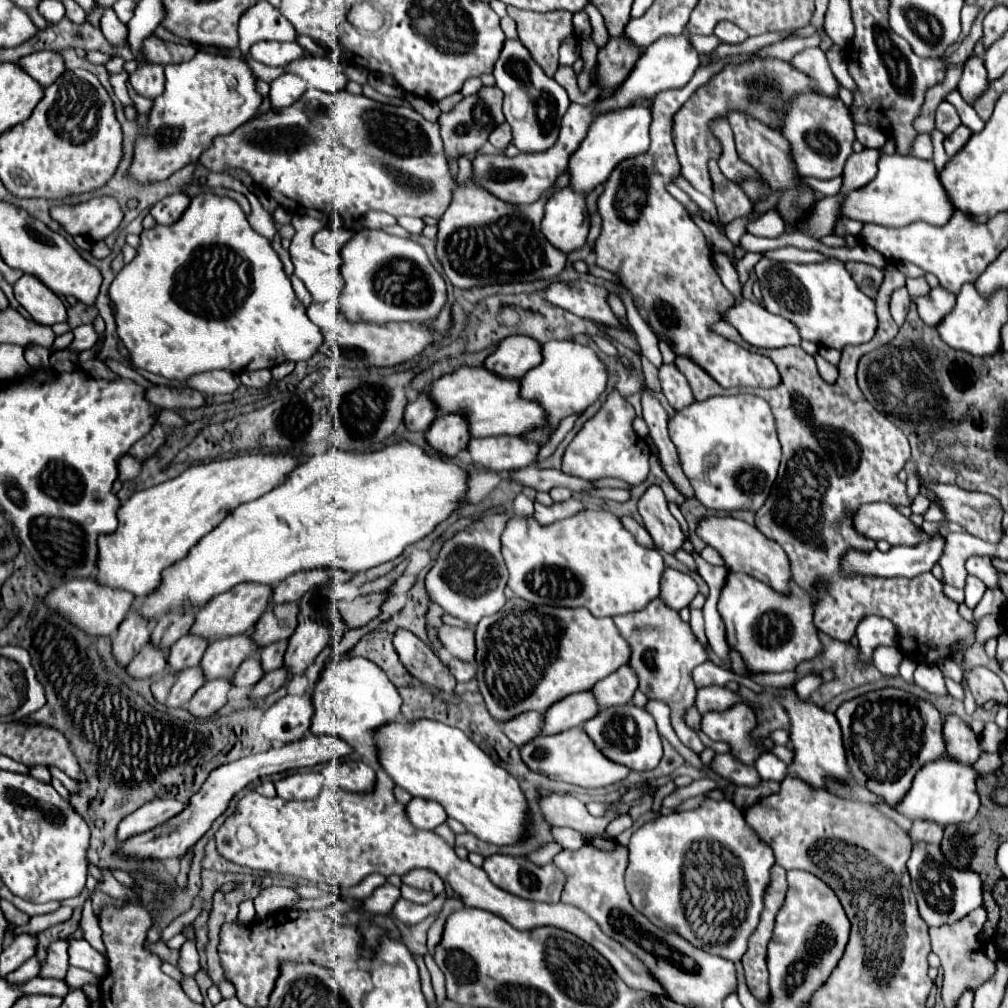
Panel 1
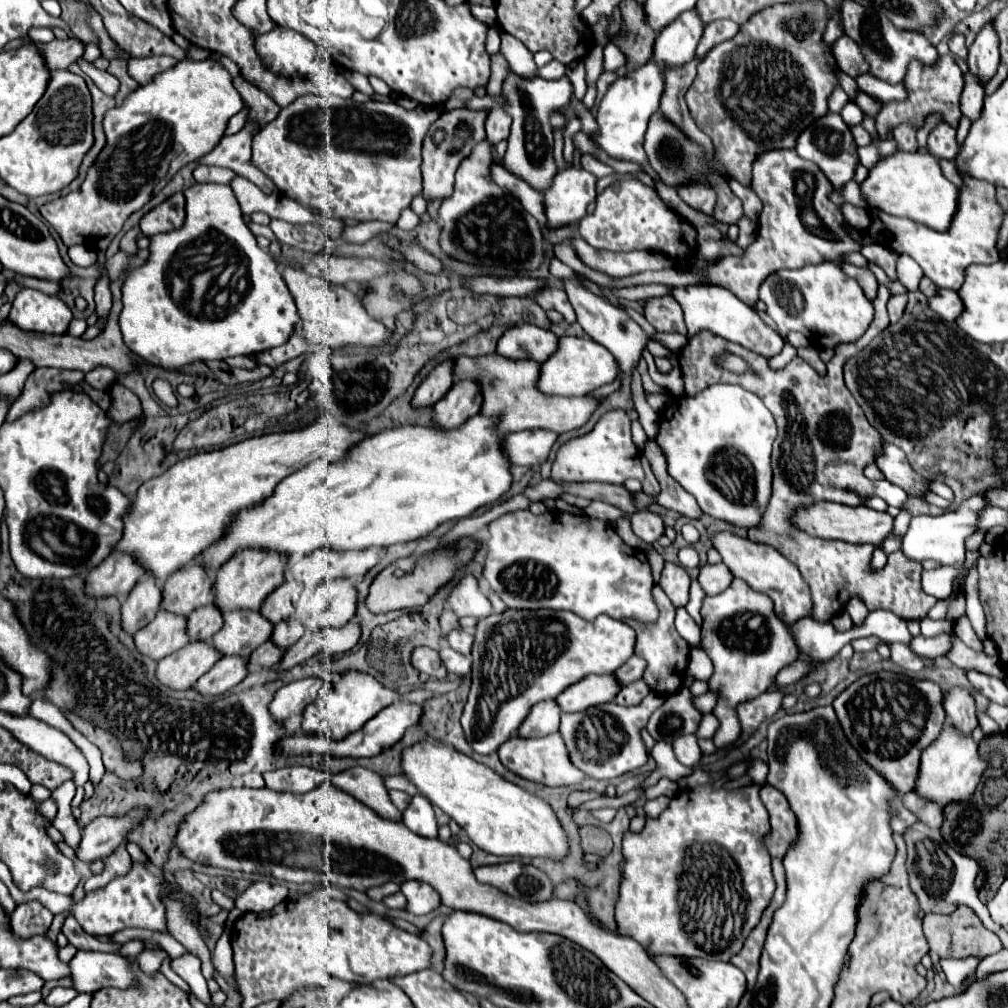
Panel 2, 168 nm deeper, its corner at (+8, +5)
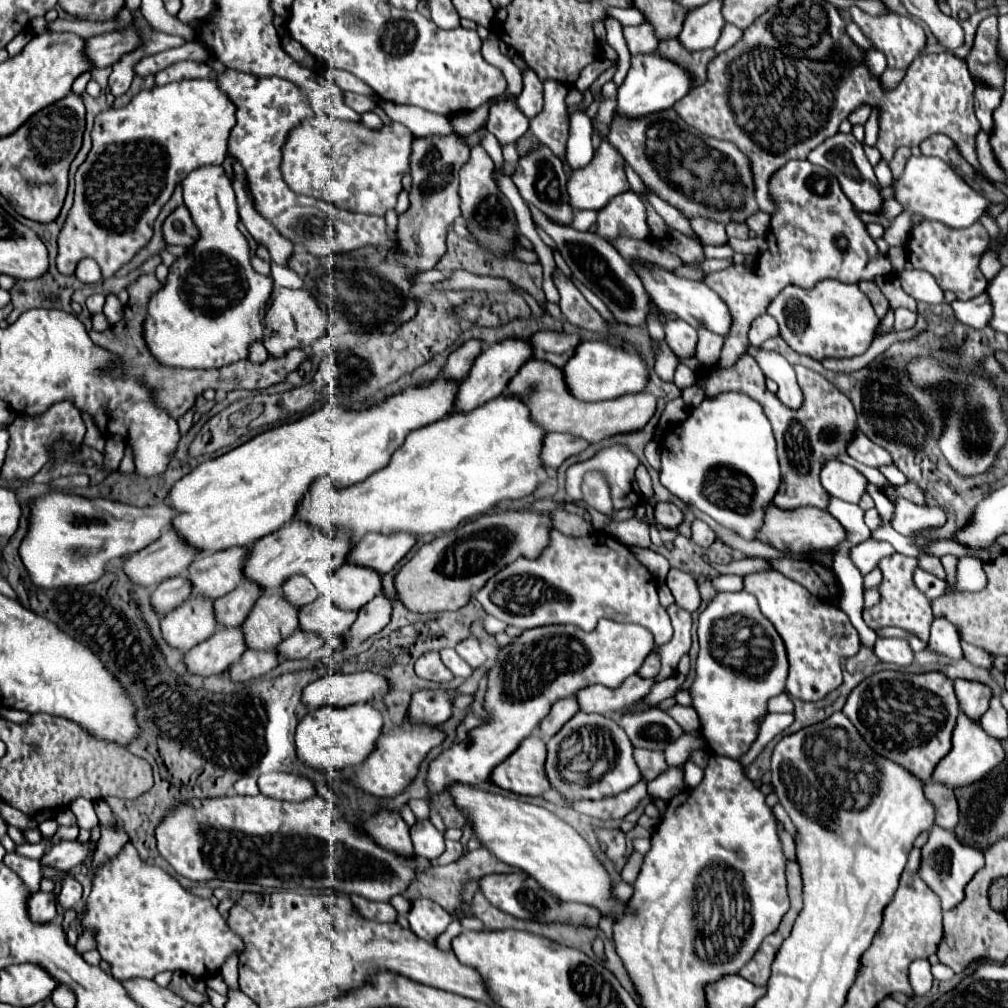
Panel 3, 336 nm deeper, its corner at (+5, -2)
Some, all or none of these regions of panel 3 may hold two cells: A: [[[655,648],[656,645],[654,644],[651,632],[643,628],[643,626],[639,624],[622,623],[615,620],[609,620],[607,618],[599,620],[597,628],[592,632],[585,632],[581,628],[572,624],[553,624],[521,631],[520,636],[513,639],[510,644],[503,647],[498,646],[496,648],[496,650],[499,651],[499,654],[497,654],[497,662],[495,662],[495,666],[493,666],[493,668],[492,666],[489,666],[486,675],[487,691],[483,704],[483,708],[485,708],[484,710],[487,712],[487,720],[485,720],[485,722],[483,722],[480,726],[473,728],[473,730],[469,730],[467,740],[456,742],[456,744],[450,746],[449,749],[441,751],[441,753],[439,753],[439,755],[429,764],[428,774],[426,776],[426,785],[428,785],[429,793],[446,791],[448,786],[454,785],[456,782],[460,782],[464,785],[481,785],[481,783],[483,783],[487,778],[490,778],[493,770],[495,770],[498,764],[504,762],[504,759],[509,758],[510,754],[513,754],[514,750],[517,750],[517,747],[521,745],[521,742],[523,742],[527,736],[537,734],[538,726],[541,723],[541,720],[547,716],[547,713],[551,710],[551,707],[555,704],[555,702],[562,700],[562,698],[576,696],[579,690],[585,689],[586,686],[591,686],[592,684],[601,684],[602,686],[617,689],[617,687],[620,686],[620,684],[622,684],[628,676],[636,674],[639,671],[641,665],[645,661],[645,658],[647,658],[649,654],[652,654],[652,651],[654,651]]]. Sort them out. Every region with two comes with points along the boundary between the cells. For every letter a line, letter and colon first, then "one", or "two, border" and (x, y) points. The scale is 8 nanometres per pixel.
A: one

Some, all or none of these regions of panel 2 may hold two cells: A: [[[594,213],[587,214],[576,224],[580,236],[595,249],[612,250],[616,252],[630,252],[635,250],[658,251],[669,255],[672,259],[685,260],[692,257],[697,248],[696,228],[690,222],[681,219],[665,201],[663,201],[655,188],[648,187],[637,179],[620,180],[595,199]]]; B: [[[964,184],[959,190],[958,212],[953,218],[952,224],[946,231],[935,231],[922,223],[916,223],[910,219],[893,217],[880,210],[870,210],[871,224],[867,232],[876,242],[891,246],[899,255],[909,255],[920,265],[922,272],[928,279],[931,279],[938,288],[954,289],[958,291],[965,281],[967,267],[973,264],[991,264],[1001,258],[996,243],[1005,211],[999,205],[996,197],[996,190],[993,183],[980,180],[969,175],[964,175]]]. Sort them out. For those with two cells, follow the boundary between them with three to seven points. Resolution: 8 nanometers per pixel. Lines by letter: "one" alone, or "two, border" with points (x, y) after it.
A: one
B: one

